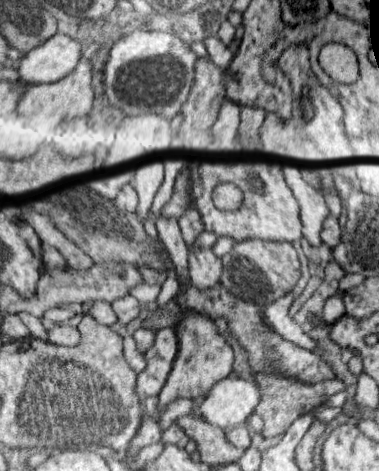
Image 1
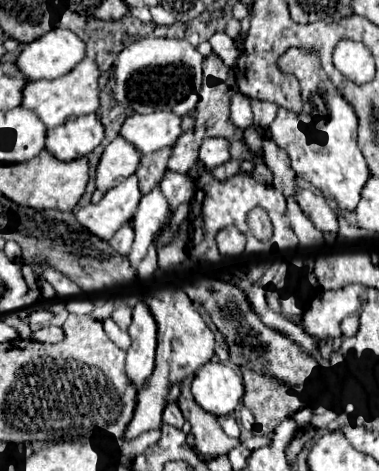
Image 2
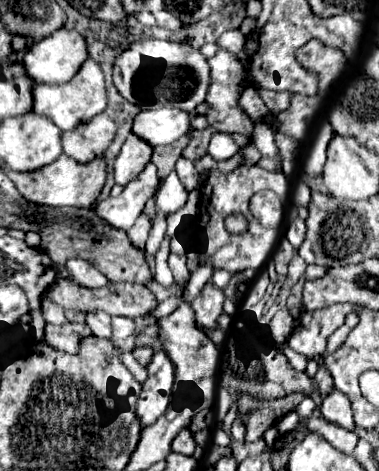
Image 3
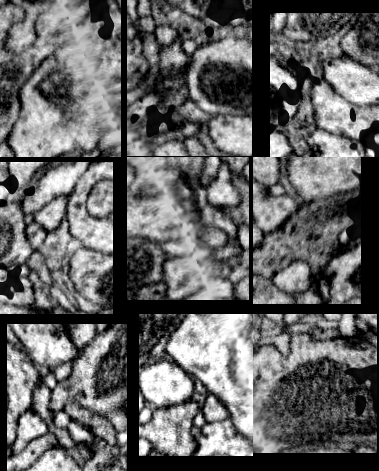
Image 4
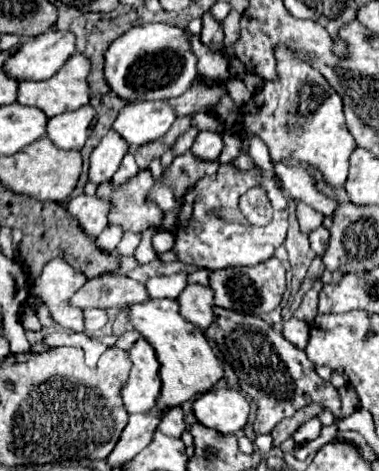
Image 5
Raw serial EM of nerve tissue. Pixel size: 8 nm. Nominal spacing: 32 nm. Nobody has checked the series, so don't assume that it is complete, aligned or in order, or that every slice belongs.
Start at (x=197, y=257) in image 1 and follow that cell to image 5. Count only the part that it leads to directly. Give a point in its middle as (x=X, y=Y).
(x=196, y=305)

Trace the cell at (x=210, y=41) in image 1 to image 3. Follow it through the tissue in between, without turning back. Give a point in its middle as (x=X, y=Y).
(x=232, y=40)

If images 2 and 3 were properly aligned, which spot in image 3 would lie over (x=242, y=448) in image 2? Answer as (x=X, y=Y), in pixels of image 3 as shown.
(x=231, y=455)

